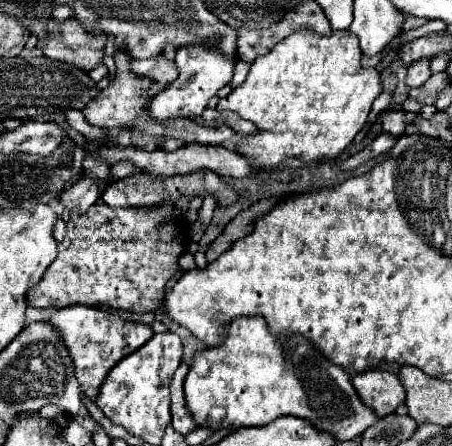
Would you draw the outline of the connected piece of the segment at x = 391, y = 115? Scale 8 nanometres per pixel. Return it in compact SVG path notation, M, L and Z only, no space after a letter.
M386 111L384 115L384 131L394 135L394 137L400 137L406 129L408 123L412 123L416 119L414 113L406 113L406 111Z

